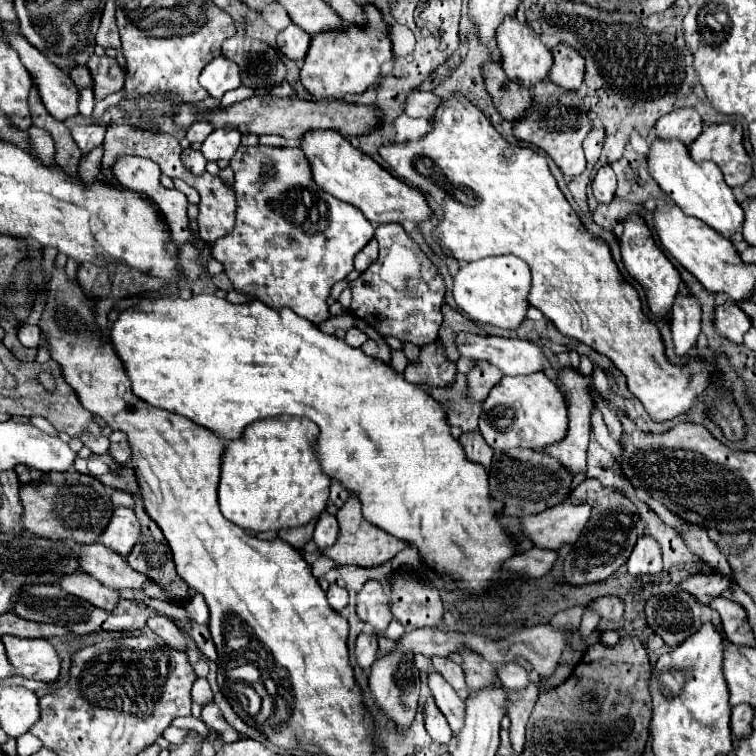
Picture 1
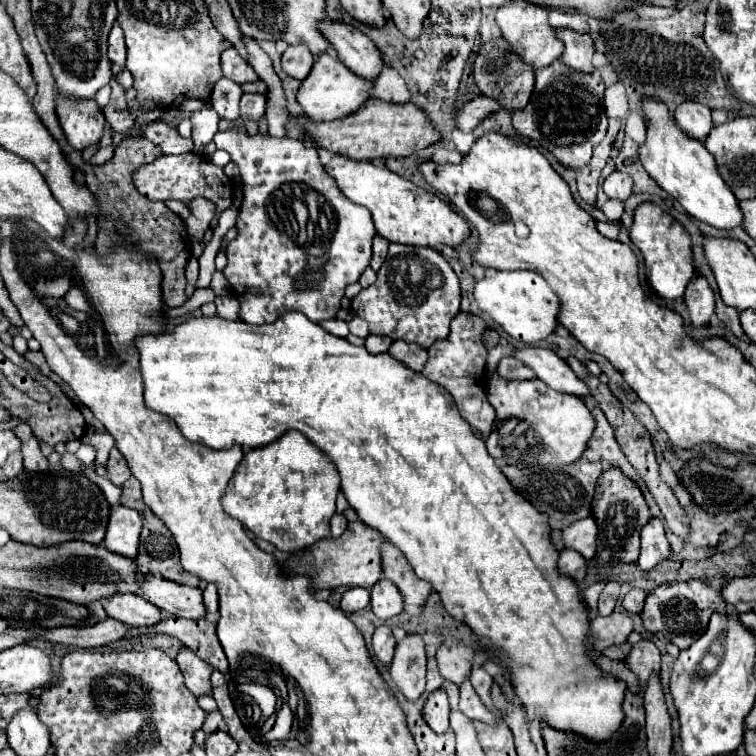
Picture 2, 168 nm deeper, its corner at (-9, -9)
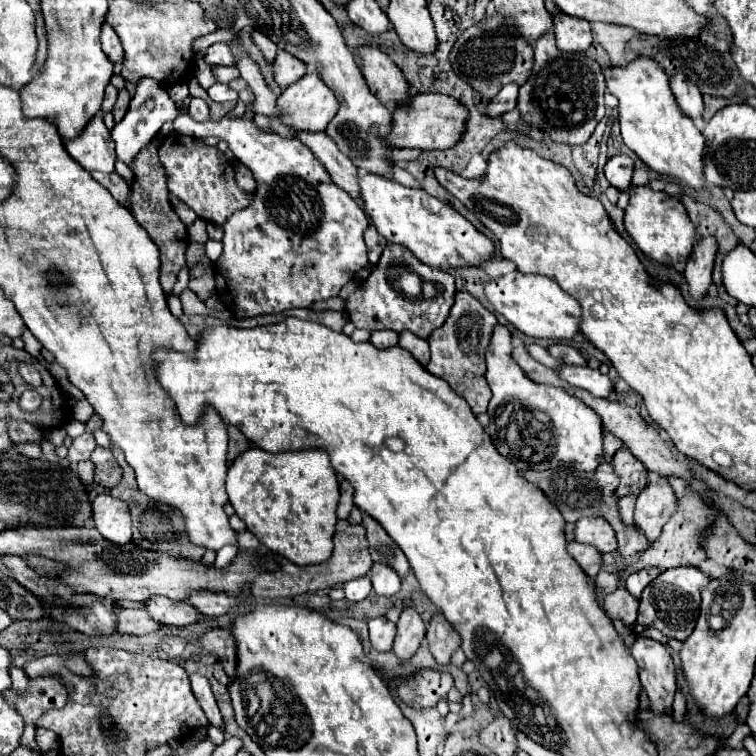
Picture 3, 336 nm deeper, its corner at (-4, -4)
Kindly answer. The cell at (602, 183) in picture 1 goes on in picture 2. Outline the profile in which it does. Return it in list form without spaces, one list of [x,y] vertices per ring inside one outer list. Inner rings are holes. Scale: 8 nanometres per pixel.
[[[614,170],[606,180],[604,180],[604,192],[608,198],[618,198],[618,200],[626,200],[634,190],[632,190],[632,178],[624,172]]]

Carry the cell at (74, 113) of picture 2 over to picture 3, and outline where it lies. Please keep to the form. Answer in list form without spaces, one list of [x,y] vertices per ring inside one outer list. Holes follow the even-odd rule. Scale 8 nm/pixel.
[[[99,113],[83,127],[79,137],[65,141],[65,149],[87,171],[115,171],[115,143]]]

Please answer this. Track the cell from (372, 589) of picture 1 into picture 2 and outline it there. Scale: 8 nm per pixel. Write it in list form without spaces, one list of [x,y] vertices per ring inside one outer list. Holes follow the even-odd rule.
[[[380,578],[372,586],[372,600],[370,600],[372,612],[380,620],[388,620],[402,612],[402,594],[396,588],[394,582],[388,582],[388,578]]]

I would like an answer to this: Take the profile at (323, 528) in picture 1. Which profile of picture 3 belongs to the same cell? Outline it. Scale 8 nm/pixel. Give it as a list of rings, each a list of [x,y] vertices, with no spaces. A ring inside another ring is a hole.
[[[343,481],[339,489],[341,489],[341,497],[339,497],[339,505],[337,505],[337,519],[345,521],[353,509],[353,487],[347,481]]]

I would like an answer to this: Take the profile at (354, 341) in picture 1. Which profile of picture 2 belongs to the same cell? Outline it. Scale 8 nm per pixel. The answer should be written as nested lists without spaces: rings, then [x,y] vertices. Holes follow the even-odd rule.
[[[368,336],[366,338],[366,348],[370,354],[380,354],[380,352],[388,352],[392,340],[388,336]]]

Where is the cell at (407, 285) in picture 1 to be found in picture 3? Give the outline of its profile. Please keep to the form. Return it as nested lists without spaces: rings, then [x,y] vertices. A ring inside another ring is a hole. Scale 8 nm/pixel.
[[[389,243],[383,253],[379,263],[375,265],[373,273],[365,279],[365,283],[347,299],[345,303],[345,311],[351,319],[351,323],[359,329],[367,329],[367,331],[377,331],[377,329],[391,329],[391,331],[411,331],[421,339],[427,339],[431,333],[431,327],[437,329],[445,323],[445,319],[449,317],[451,305],[455,299],[455,279],[451,273],[443,271],[443,269],[433,269],[429,265],[425,265],[423,261],[419,261],[417,257],[413,257],[413,253],[401,245]],[[397,265],[405,271],[417,273],[423,281],[423,293],[419,295],[419,299],[409,299],[407,295],[403,295],[399,289],[395,289],[393,279],[389,277],[389,267]]]

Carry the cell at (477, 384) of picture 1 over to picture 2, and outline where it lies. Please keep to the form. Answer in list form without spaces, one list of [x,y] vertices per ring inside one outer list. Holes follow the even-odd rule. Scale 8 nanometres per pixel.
[[[502,358],[498,366],[498,374],[508,380],[534,380],[536,378],[532,368],[520,362],[518,358]]]

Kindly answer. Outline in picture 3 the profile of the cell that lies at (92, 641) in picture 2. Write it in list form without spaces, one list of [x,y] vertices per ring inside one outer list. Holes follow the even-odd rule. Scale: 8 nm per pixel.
[[[119,607],[119,625],[117,633],[127,635],[141,635],[157,631],[161,625],[155,623],[143,609],[139,607]]]

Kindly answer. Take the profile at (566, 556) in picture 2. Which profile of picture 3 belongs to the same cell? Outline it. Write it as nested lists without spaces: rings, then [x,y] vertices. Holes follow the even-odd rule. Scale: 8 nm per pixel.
[[[571,541],[567,545],[567,553],[579,563],[579,567],[589,575],[589,577],[595,577],[601,569],[601,553],[591,547],[591,545],[583,545],[583,543],[577,543],[577,541]]]

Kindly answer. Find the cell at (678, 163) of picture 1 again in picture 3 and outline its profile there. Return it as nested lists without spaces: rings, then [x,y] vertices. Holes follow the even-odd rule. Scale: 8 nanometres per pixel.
[[[637,57],[627,69],[605,71],[609,91],[619,99],[619,121],[623,143],[655,173],[681,187],[707,191],[703,177],[705,139],[689,117],[681,113],[669,89],[667,73],[649,57]]]

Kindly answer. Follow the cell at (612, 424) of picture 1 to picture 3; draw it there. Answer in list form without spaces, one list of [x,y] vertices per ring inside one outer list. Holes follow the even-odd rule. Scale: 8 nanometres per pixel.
[[[551,345],[549,353],[551,353],[551,357],[565,361],[567,365],[587,365],[587,361],[581,357],[581,353],[571,345]]]

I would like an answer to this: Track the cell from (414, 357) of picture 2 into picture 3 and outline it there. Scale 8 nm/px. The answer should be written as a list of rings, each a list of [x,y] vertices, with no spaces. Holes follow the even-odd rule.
[[[403,331],[403,333],[399,333],[399,345],[403,349],[407,349],[421,365],[427,365],[427,361],[429,361],[429,343],[425,339],[421,339],[421,337],[417,337],[409,331]]]

